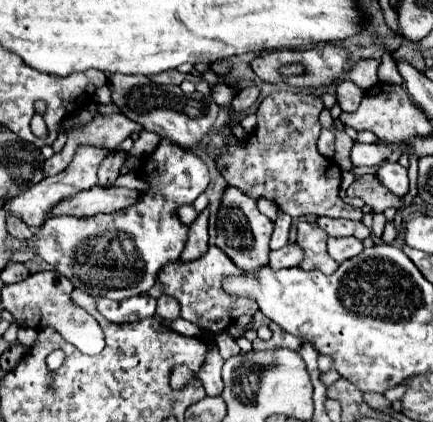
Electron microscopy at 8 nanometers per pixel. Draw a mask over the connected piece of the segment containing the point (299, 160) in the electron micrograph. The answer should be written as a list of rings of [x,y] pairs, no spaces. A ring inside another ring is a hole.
[[[275,91],[257,107],[257,127],[243,143],[229,133],[227,125],[223,125],[211,135],[205,151],[215,161],[217,171],[225,177],[227,185],[241,189],[255,201],[263,197],[291,217],[315,215],[361,221],[363,211],[343,203],[339,197],[341,169],[317,151],[321,111],[323,101],[315,93]]]

